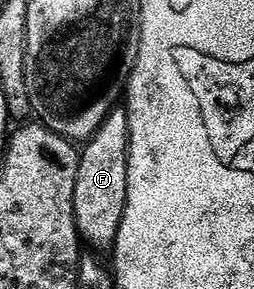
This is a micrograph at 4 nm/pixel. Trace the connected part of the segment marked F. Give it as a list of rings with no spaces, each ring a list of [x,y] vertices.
[[[117,109],[110,110],[109,114],[105,116],[100,127],[84,144],[83,150],[79,155],[79,162],[77,165],[77,180],[75,181],[75,193],[73,197],[73,218],[77,221],[77,230],[82,236],[85,235],[93,243],[109,243],[112,244],[117,237],[117,230],[121,227],[121,217],[125,214],[125,198],[129,195],[129,117],[124,110],[117,111]]]

